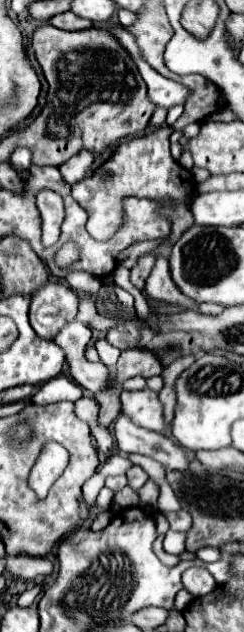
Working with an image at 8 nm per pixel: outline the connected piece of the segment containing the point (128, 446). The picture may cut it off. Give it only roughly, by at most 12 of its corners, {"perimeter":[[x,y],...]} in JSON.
{"perimeter":[[121,413],[117,447],[187,469],[185,451],[169,437],[141,429]]}

